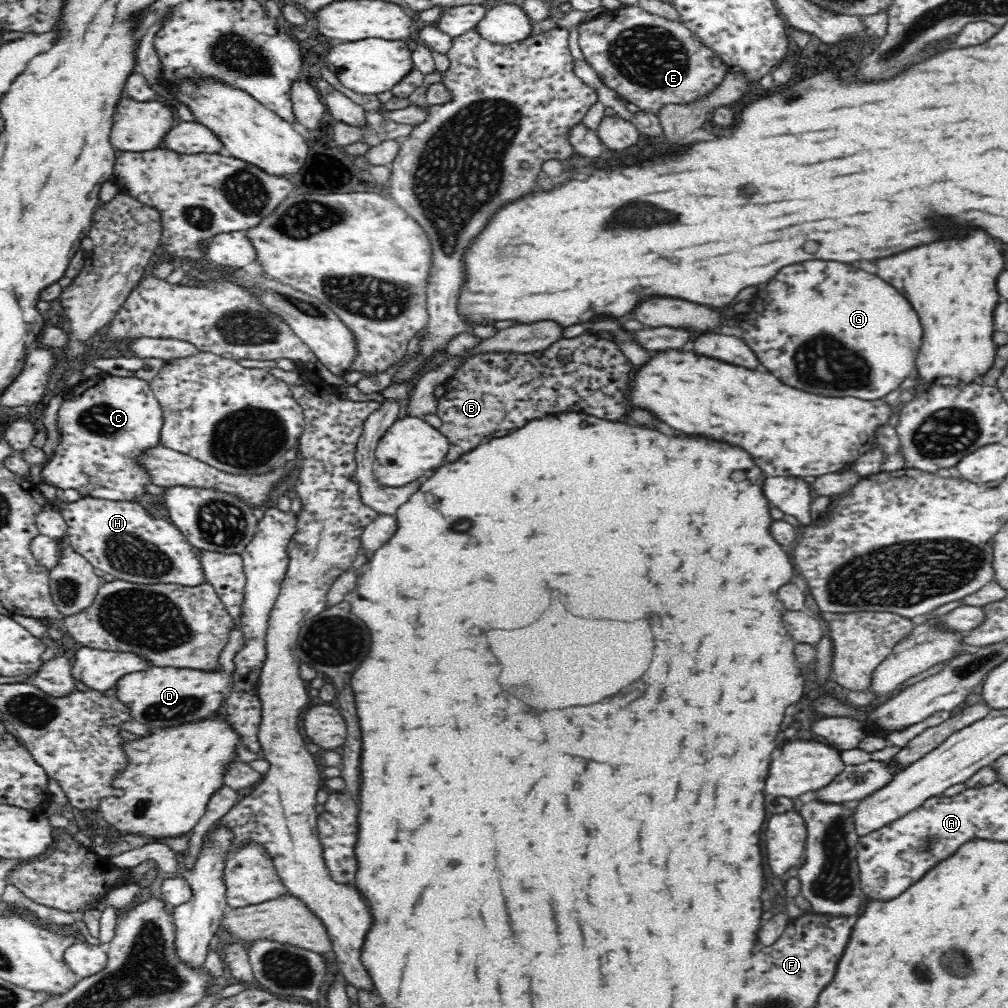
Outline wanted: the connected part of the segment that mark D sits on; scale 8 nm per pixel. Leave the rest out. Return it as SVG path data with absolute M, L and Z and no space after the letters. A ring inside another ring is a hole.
M238 626L230 632L228 644L220 652L220 668L216 670L194 670L193 668L150 666L138 672L131 672L116 684L116 699L128 707L130 717L146 724L149 729L159 729L196 722L212 716L221 708L222 702L231 694L230 675L235 669L233 661L236 652L244 648L244 635Z

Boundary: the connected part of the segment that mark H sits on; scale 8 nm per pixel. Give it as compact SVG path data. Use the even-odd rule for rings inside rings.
M82 497L75 502L64 502L61 515L67 524L65 539L71 547L88 562L115 579L136 584L181 584L182 586L200 586L204 583L204 569L195 547L186 539L182 531L170 520L160 520L152 516L137 501L106 500L104 498Z

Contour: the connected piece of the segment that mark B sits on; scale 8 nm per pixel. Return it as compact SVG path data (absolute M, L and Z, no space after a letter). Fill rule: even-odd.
M578 336L578 338L572 338L572 340L558 340L558 342L554 342L539 354L514 354L513 352L482 352L482 354L474 354L443 383L445 392L437 400L436 413L442 420L439 431L449 440L449 449L445 460L446 462L454 462L462 454L476 448L480 440L486 442L486 438L491 438L494 432L498 430L515 431L517 428L522 428L524 422L528 422L530 418L542 418L546 414L556 414L556 412L570 410L570 412L586 412L586 414L606 418L606 420L618 420L626 412L626 402L624 400L626 400L626 388L628 388L628 382L630 382L628 372L630 372L630 362L622 354L616 354L614 342L608 342L608 340L602 340L602 338L596 338L596 336Z

